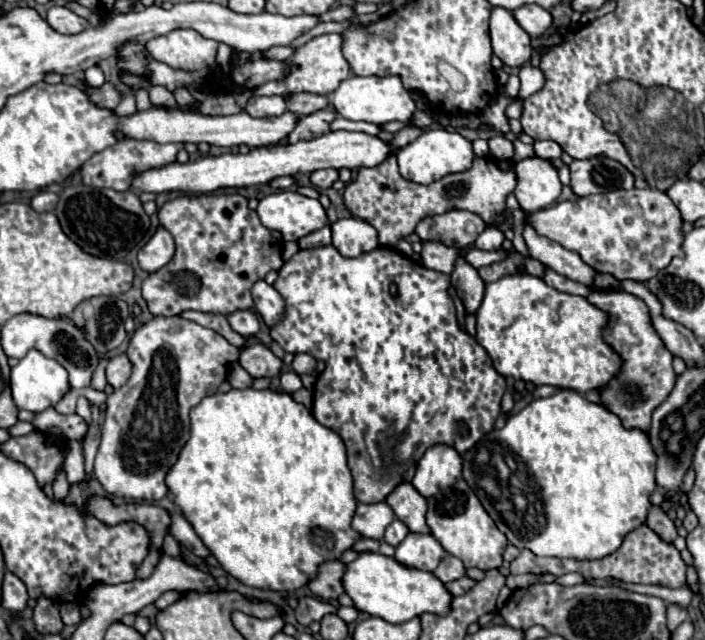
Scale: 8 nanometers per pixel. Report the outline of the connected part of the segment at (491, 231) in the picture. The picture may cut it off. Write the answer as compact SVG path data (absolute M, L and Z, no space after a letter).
M486 226L486 230L476 238L474 248L478 250L498 250L504 242L504 234L502 230L498 230L496 226Z

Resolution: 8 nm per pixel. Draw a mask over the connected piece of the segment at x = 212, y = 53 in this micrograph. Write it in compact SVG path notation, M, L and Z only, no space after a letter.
M178 28L146 44L146 52L158 62L182 70L204 70L216 60L216 40L208 40L190 28Z

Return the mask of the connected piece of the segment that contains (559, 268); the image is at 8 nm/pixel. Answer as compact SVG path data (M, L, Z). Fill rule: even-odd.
M530 224L524 226L524 240L530 250L530 256L540 260L544 266L548 266L554 272L558 272L570 280L576 280L588 288L594 286L594 278L598 272L594 272L594 268L590 268L578 256L578 252L570 252L564 246L560 246L558 242L550 240L546 236L538 236Z

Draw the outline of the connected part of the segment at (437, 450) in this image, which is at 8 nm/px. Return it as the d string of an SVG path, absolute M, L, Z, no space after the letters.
M444 444L432 446L420 458L412 486L424 496L430 498L444 488L450 488L454 480L462 478L462 458L460 454Z

